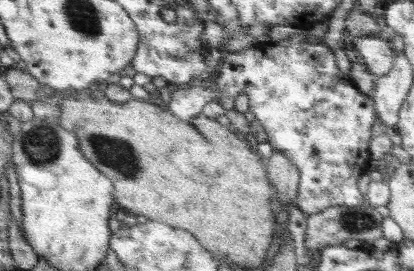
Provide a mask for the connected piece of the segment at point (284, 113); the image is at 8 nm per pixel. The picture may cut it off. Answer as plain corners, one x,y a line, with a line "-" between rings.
279,40
277,42
270,41
255,44
253,47
244,49
243,51
228,52
221,59
220,65
221,69
218,71
217,77
212,79
212,82
189,82
189,87
185,87
185,89
173,86
171,101
168,103
168,110
179,119
189,121
203,113
203,109
208,103
213,103
214,101
219,102
222,97
233,97
233,99
235,99
241,92
246,93
248,97
248,108
251,110
251,113
255,115
255,119
259,121
265,133
267,133
268,142
271,144
273,150
283,152
285,157
291,159
291,162
294,162
295,166
299,169
300,181
295,206
301,210
301,212
305,215
315,215
320,214
321,211
328,210
329,207
359,207
359,205
362,205
361,201
363,201
363,195
359,193
359,189
357,188
357,179
361,177
363,171
369,169
368,163
372,161
369,150
369,139
371,139
369,133
371,133
371,125
373,125
375,119
377,119
377,115
375,115
376,109
373,109
373,101
367,97
367,94
363,95
361,91
357,91
357,89
353,87
353,83
349,81
347,74
343,75
343,73
337,69
337,65
335,65
335,55
331,53
329,47
325,46
325,44
312,44
308,42
295,44
289,43
287,40

